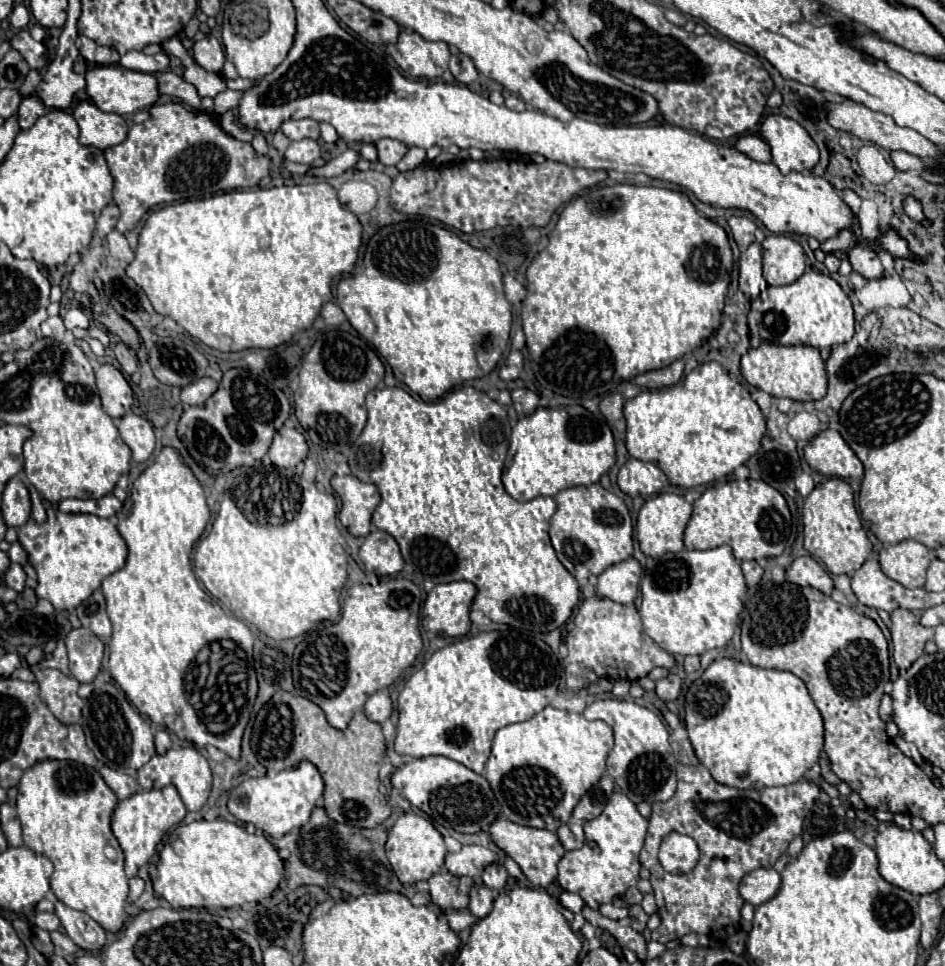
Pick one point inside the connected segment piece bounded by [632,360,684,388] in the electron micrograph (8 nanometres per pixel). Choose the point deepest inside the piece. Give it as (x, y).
(667, 376)

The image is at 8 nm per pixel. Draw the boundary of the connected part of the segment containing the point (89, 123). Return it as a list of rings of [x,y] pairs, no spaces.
[[[80,102],[74,108],[74,118],[80,126],[80,142],[84,146],[106,150],[122,144],[128,136],[128,124],[122,116],[102,112],[90,102]]]

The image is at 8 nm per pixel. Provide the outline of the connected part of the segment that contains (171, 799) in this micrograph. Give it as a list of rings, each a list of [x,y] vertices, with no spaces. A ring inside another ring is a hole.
[[[166,786],[162,790],[142,790],[126,800],[122,800],[116,810],[114,810],[114,816],[112,816],[112,832],[126,856],[126,862],[124,862],[124,870],[126,870],[126,876],[132,878],[138,874],[138,868],[142,868],[144,864],[148,864],[156,852],[156,846],[162,842],[164,834],[180,824],[186,816],[186,806],[184,802],[180,800],[180,794],[174,786]]]

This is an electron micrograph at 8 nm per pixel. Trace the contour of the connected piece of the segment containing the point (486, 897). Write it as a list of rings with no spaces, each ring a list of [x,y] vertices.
[[[482,882],[474,884],[474,888],[470,890],[470,912],[476,918],[484,918],[492,910],[492,902],[494,902],[494,892],[486,888]]]

